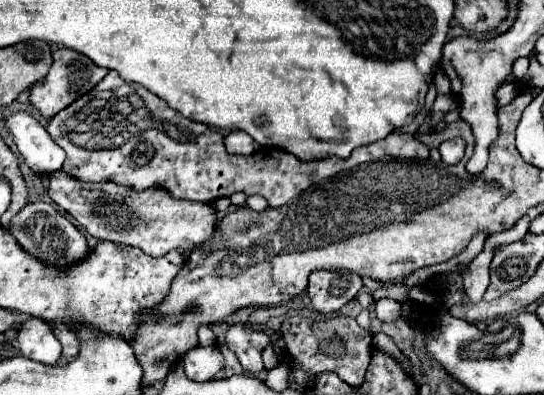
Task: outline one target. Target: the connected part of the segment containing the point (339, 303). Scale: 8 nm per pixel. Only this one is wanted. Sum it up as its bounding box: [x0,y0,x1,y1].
[305,270,363,315]

